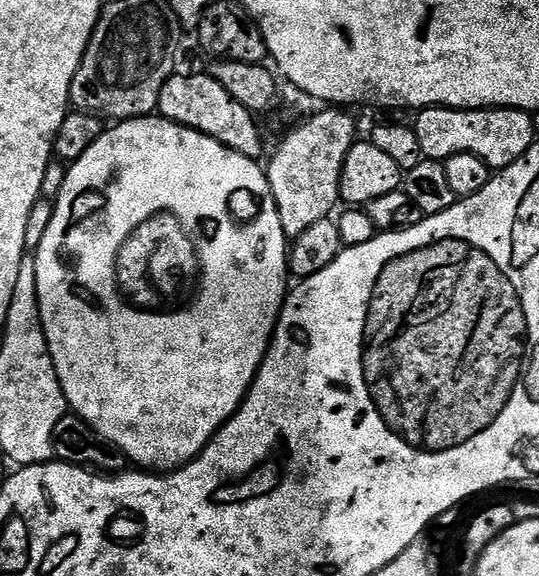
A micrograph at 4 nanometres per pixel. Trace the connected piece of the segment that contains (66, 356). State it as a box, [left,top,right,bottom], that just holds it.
[34,117,290,473]

